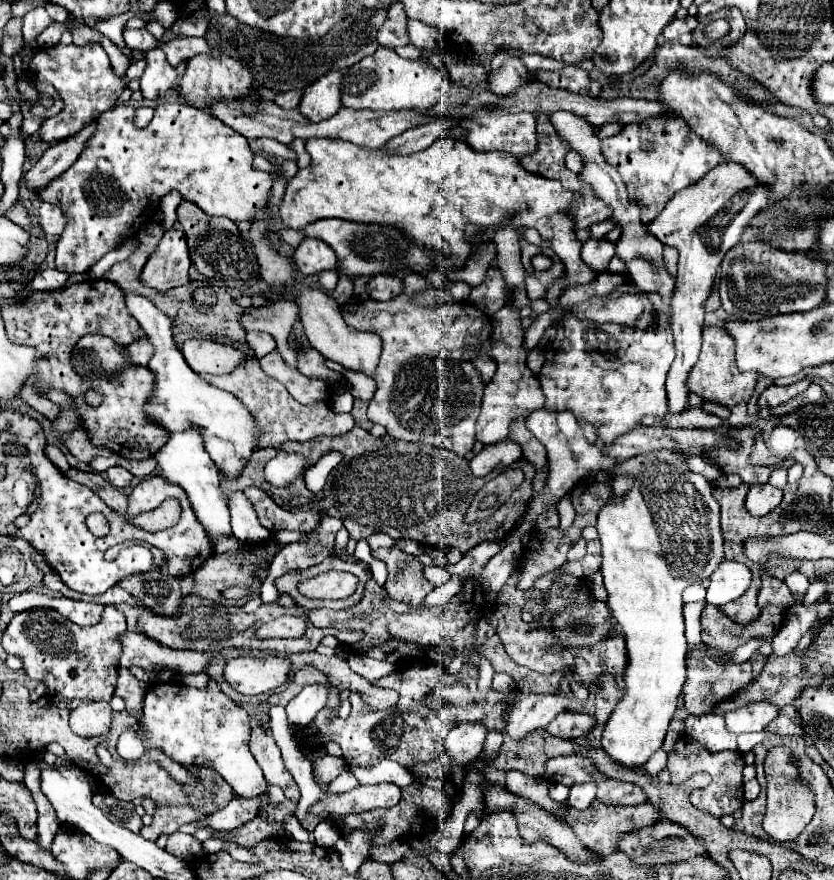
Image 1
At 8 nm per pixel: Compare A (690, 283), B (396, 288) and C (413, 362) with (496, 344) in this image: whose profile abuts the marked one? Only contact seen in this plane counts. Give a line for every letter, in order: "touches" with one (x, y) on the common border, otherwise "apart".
A: apart
B: apart
C: touches (479, 412)

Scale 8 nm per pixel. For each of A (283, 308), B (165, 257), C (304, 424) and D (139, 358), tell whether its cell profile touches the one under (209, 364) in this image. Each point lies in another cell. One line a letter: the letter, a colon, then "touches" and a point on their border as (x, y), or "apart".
A: apart
B: apart
C: touches (229, 372)
D: apart

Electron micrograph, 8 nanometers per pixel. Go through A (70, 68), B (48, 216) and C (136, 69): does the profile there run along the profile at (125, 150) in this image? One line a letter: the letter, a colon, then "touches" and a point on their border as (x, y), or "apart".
A: touches (104, 112)
B: touches (61, 210)
C: apart

